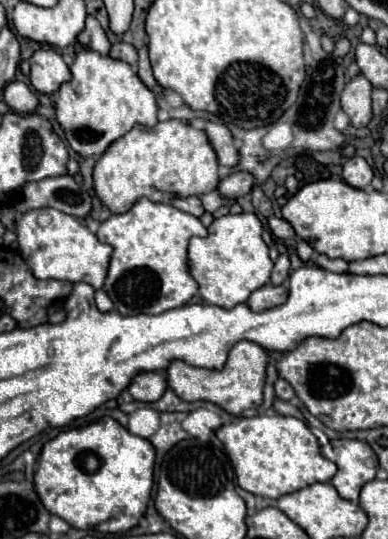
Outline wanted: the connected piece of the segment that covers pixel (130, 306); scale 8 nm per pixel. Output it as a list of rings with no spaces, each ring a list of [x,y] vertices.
[[[137,200],[127,212],[111,214],[99,224],[97,240],[113,246],[103,290],[121,316],[161,314],[187,304],[197,292],[197,282],[187,270],[187,244],[191,236],[207,236],[199,218],[175,210],[171,204]]]

